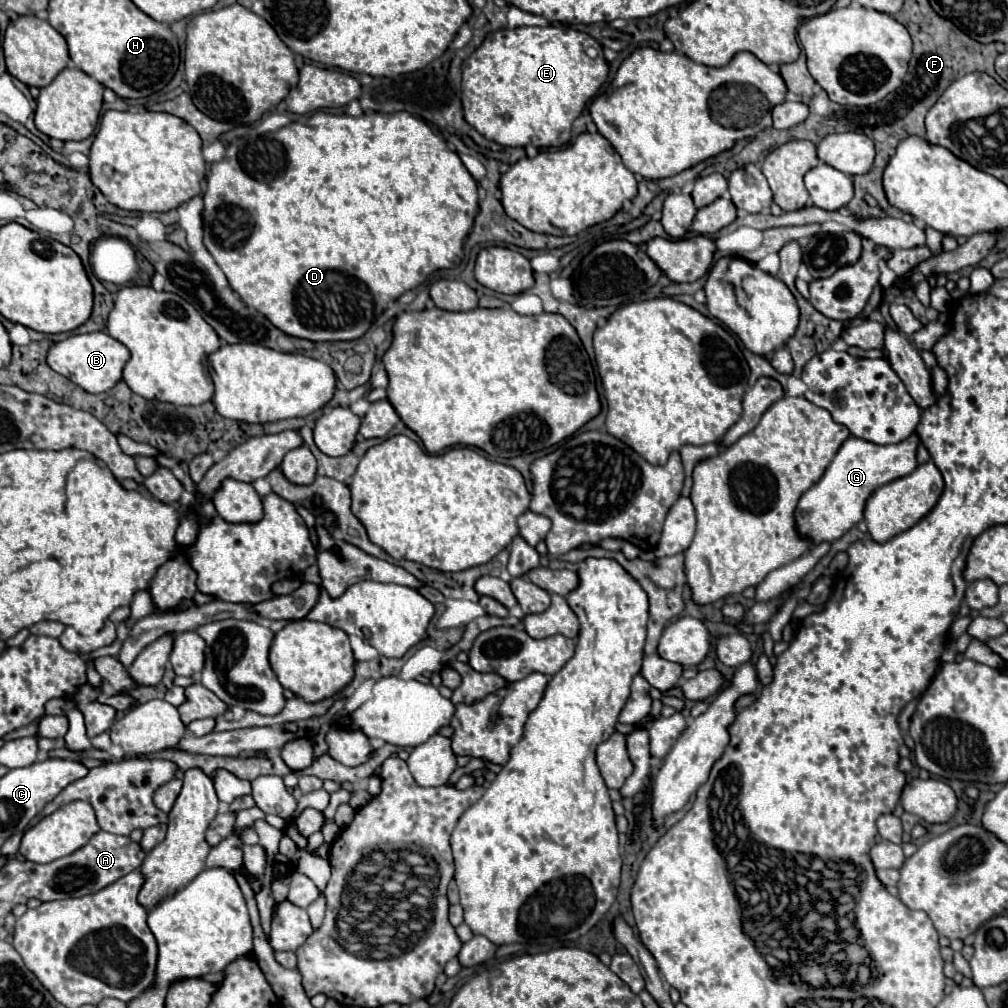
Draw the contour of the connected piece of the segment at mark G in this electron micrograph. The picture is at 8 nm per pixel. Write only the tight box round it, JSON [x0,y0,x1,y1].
[797,433,919,543]

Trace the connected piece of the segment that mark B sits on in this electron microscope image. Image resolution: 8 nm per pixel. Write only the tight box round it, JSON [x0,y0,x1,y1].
[47,331,129,393]

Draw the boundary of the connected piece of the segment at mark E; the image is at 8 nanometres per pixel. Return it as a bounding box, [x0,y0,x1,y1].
[461,25,609,148]

